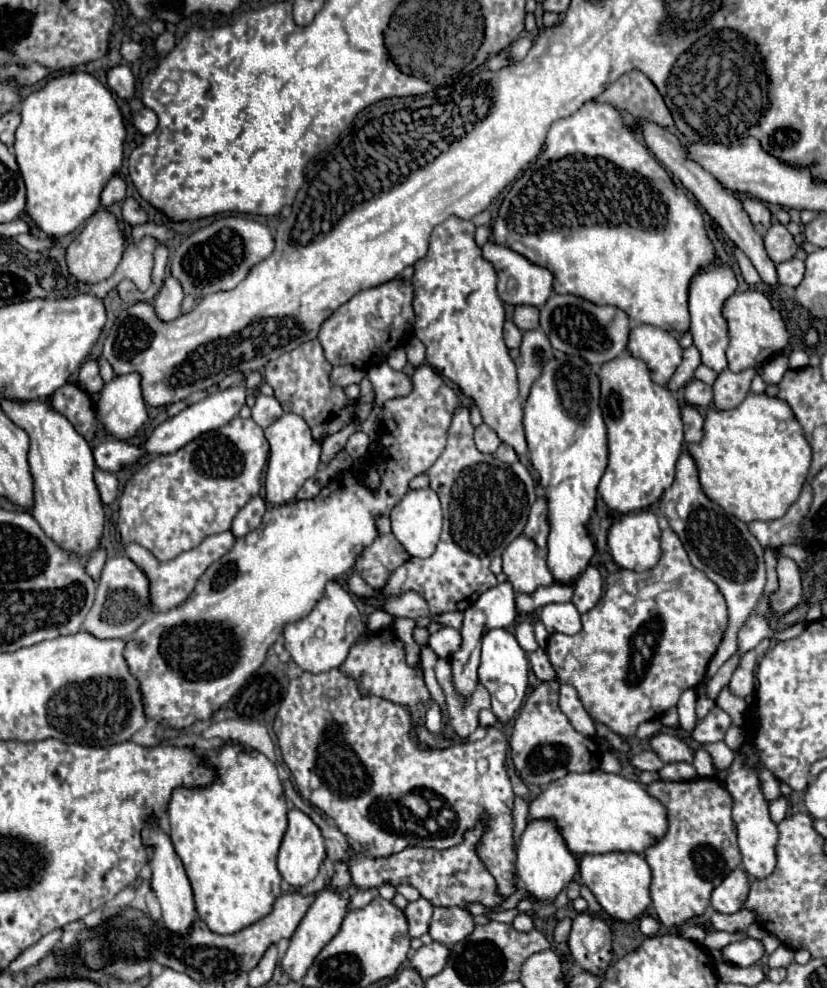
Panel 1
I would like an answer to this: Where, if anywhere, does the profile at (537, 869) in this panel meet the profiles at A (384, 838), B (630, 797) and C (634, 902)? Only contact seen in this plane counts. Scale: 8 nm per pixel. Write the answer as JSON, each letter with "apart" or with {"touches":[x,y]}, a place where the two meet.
{"A":{"touches":[515,860]},"B":{"touches":[558,833]},"C":{"touches":[578,867]}}

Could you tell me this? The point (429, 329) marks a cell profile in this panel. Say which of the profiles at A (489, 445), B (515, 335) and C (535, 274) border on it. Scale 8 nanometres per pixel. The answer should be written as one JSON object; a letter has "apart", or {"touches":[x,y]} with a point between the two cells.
{"A":{"touches":[493,430]},"B":{"touches":[503,336]},"C":{"touches":[496,274]}}

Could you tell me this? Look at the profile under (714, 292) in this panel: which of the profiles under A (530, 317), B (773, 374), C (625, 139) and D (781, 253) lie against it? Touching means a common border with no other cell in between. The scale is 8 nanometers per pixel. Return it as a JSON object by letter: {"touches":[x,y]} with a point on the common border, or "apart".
{"A":"apart","B":"apart","C":{"touches":[690,286]},"D":"apart"}

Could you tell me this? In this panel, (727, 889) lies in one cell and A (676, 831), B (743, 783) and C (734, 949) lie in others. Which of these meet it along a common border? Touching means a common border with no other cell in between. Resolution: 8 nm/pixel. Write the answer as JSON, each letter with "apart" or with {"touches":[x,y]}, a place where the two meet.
{"A":{"touches":[718,885]},"B":{"touches":[746,873]},"C":"apart"}

